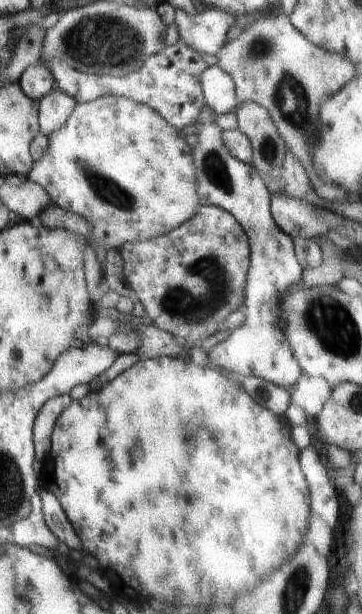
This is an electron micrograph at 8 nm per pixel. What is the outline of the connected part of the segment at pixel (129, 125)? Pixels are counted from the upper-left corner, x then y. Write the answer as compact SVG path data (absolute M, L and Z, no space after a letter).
M104 95L99 99L94 99L89 103L77 103L74 112L68 117L65 125L60 127L59 131L52 133L47 137L48 145L46 151L42 153L42 160L33 161L33 167L27 176L29 181L34 181L44 187L53 204L67 211L74 211L82 217L86 217L93 226L93 232L88 238L89 244L93 249L102 245L102 249L107 252L118 250L122 245L130 241L146 241L154 237L166 236L166 233L173 232L178 225L186 224L186 221L193 220L201 209L200 195L197 194L197 170L193 163L193 149L185 141L185 137L179 134L173 126L170 126L156 110L150 109L144 103L137 103L132 99L118 95Z

